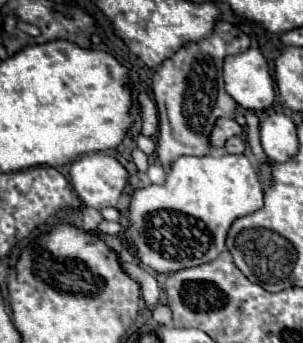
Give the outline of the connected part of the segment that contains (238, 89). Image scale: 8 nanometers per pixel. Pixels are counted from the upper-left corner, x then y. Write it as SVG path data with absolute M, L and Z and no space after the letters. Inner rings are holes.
M248 49L224 59L224 89L246 111L266 111L274 101L274 81L264 55Z

